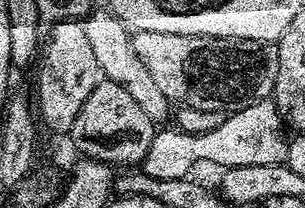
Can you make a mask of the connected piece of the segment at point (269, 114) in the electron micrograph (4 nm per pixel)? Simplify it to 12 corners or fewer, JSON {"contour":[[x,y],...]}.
{"contour":[[274,100],[204,133],[156,140],[149,169],[181,179],[202,161],[282,165],[289,133]]}

